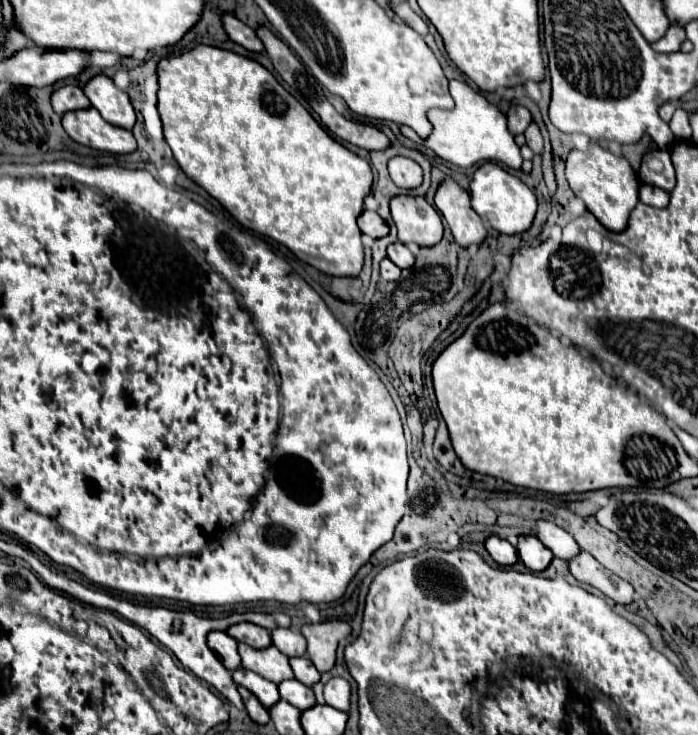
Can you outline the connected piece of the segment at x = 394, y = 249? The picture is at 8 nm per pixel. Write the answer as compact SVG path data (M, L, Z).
M394 242L388 246L388 258L398 266L398 268L412 268L414 264L414 254L408 250L406 244Z

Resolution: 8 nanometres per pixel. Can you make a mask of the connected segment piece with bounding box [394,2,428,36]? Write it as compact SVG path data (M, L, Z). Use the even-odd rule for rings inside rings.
M404 2L404 4L396 4L394 12L396 12L396 14L398 14L410 28L414 28L418 34L422 34L422 36L428 34L428 22L426 22L422 16L418 16L418 14L410 8L408 2Z

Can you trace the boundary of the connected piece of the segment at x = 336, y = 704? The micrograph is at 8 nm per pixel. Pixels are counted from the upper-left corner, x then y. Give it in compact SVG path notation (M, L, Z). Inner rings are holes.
M332 678L324 686L324 700L328 706L348 712L350 710L350 682L344 678Z

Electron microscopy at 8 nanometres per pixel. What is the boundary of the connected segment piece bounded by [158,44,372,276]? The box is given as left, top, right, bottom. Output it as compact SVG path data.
M200 44L194 50L182 54L182 56L172 56L172 58L162 58L158 62L158 82L160 82L160 90L158 90L158 110L160 110L160 118L164 124L164 136L166 142L170 144L174 158L178 160L180 168L196 182L200 184L210 196L214 196L242 226L256 230L260 234L266 234L278 242L282 242L284 246L288 246L300 260L312 264L314 268L332 274L332 276L358 276L360 268L362 268L362 260L364 260L364 250L362 250L362 242L360 242L360 228L356 226L356 218L362 212L364 206L364 198L370 192L372 186L372 168L370 164L356 156L354 152L350 152L348 148L344 148L340 142L336 142L314 118L312 114L290 94L286 92L278 80L256 60L244 58L236 52L230 50L222 50L222 48L214 48L214 46L206 46Z

